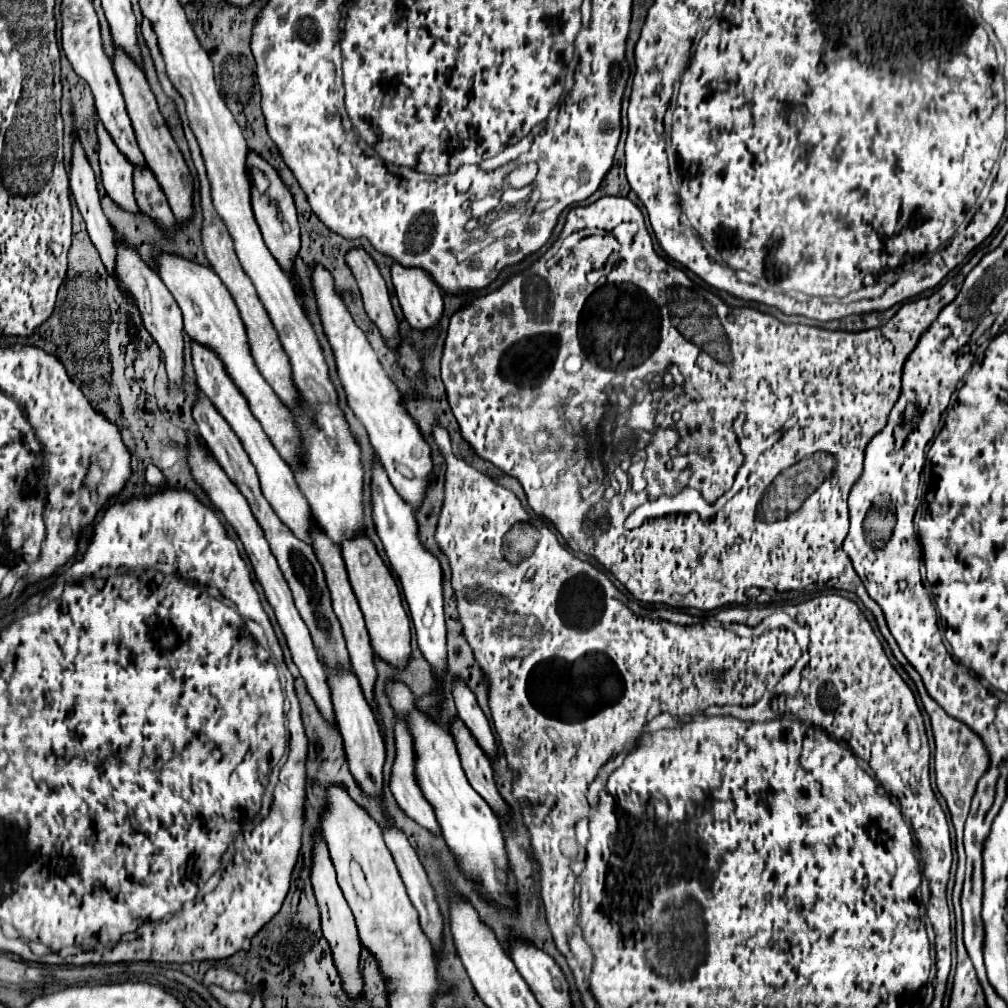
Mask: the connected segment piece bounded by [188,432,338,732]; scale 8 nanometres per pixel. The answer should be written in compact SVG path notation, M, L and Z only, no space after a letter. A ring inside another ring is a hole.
M188 432L188 442L190 442L190 458L188 458L188 460L190 460L190 466L192 466L194 478L204 486L204 490L206 490L208 498L212 500L212 504L224 514L224 518L226 518L226 520L234 526L234 530L238 532L238 538L240 538L240 542L244 544L246 554L248 554L250 562L252 562L254 574L256 574L260 586L264 588L266 600L268 600L270 606L274 608L276 620L278 620L278 624L280 624L280 628L282 628L282 632L284 632L284 636L286 636L286 644L288 644L288 648L290 648L290 652L292 652L292 660L294 660L294 664L298 666L298 670L300 670L300 674L302 674L302 678L304 678L304 682L306 682L306 688L308 688L308 692L310 692L310 696L312 696L316 708L320 708L320 714L322 714L322 716L326 718L326 722L338 732L336 714L334 714L334 708L332 708L332 696L330 696L328 678L326 678L322 660L320 660L320 656L318 656L318 652L316 652L316 648L314 648L314 644L312 644L312 638L310 638L310 632L308 632L304 620L300 618L300 614L298 614L298 610L296 610L296 606L294 606L290 588L288 588L288 584L286 584L286 580L284 580L284 576L282 576L282 572L280 572L280 568L278 568L276 558L274 558L272 552L270 552L270 546L268 546L268 542L266 542L266 538L264 538L262 528L260 528L258 522L254 520L254 516L252 516L252 512L250 512L250 506L248 506L248 502L246 502L246 498L244 498L244 496L240 494L240 490L228 480L228 476L226 476L226 472L220 468L220 464L218 464L216 460L212 460L212 456L208 456L204 448L198 446L196 434L194 434L194 432Z

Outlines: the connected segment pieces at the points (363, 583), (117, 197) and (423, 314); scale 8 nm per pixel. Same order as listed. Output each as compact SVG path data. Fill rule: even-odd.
M368 536L344 542L342 558L346 562L350 584L356 594L358 606L364 614L370 642L372 642L376 656L380 656L386 664L404 668L408 664L410 652L412 652L410 650L410 620L408 620L406 610L402 608L402 598L398 592L396 580L392 578L392 572L386 568L386 564L378 556L378 552Z
M98 120L98 138L100 138L100 168L102 168L102 184L122 210L138 214L140 208L134 200L132 188L132 164L124 158L124 154L116 148L106 128Z
M394 264L392 282L408 324L420 332L436 328L444 314L444 300L432 278L420 268Z

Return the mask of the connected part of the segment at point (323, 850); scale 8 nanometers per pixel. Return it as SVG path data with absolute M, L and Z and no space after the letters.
M314 836L316 846L314 846L314 866L312 866L312 886L314 886L314 894L316 900L320 904L320 912L322 912L322 930L326 940L330 942L332 948L332 956L334 956L334 966L342 978L342 988L348 994L350 1000L360 1000L362 998L362 988L364 988L364 976L360 972L360 952L362 952L362 944L358 940L358 932L356 932L356 924L354 924L354 916L340 892L340 886L336 882L336 872L332 866L332 860L328 856L328 848L324 844L324 840L320 836Z

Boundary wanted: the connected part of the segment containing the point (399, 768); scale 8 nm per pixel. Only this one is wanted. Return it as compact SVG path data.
M404 720L396 722L396 762L392 768L392 780L390 790L400 804L400 808L414 818L420 826L430 830L434 836L442 836L440 826L436 824L436 816L432 812L432 806L420 796L420 788L416 788L416 772L412 772L412 738L408 736L408 728L404 728Z

